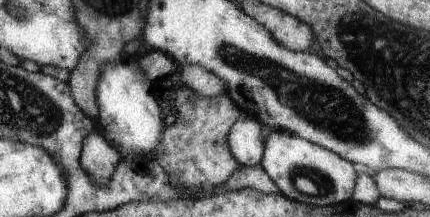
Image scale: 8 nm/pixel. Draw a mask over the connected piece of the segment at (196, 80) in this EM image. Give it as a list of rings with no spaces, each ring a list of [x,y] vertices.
[[[186,63],[181,68],[182,84],[191,87],[199,95],[213,97],[224,95],[225,84],[212,71],[206,70],[197,64]]]

